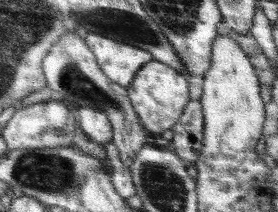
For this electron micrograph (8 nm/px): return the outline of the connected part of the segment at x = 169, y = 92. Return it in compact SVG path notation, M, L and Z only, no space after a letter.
M156 59L152 63L146 64L138 72L136 79L128 89L143 125L153 137L159 136L164 131L168 131L168 129L172 130L182 119L186 108L192 101L192 97L190 97L190 81L188 81L186 73L178 71L174 69L174 66Z

